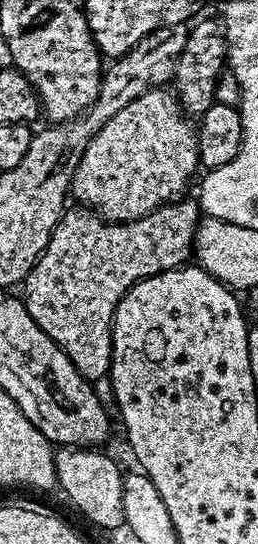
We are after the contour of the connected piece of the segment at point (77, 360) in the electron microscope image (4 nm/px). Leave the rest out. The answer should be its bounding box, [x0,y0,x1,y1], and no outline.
[24,200,200,384]

